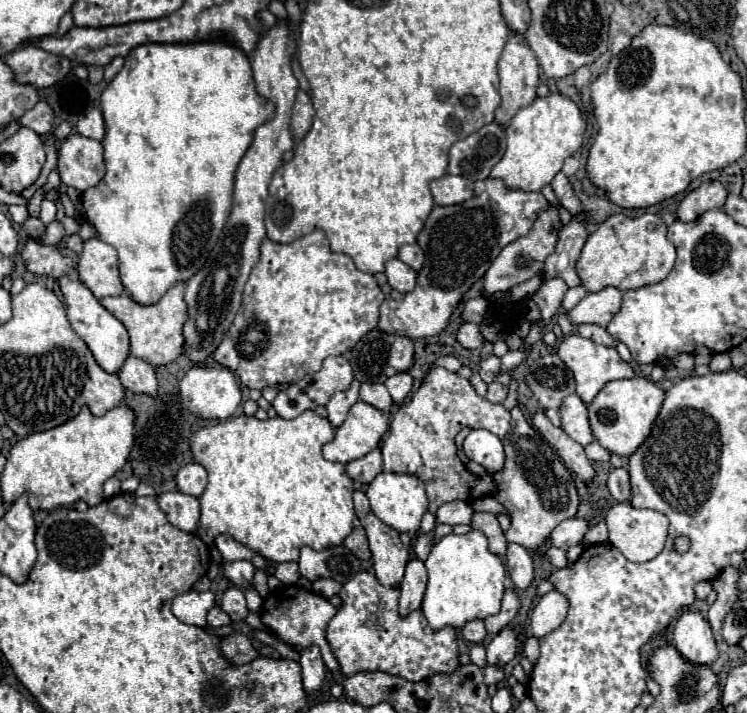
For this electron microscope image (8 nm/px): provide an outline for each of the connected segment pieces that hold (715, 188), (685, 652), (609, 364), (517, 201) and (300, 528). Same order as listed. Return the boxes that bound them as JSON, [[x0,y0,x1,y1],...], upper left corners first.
[[678,181,726,221],[674,611,718,665],[558,335,634,403],[378,179,548,339],[190,411,354,563]]

